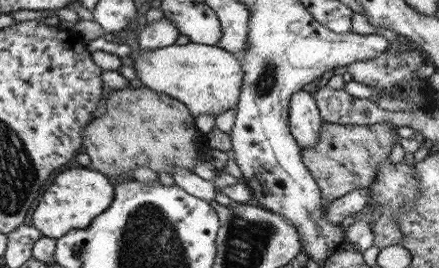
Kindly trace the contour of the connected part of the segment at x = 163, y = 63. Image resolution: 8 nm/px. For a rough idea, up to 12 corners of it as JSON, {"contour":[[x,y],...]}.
{"contour":[[200,43],[134,55],[136,78],[196,118],[236,109],[237,55]]}

